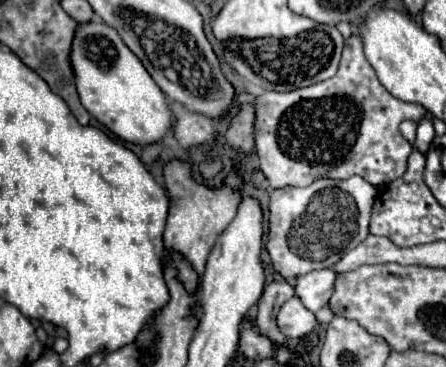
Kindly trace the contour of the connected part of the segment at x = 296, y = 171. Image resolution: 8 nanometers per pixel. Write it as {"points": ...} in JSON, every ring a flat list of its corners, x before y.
{"points":[[355,32,345,40,339,70,333,78,291,92,263,92,261,96,257,96,255,144,261,172,269,180,271,188,309,186,319,178,347,180,355,174,373,186,389,184,405,174,407,160,413,152,413,144,403,138,403,134,399,132,399,124,403,120,421,122,425,114,427,110,423,106,403,102,385,90,363,54,361,34]]}

